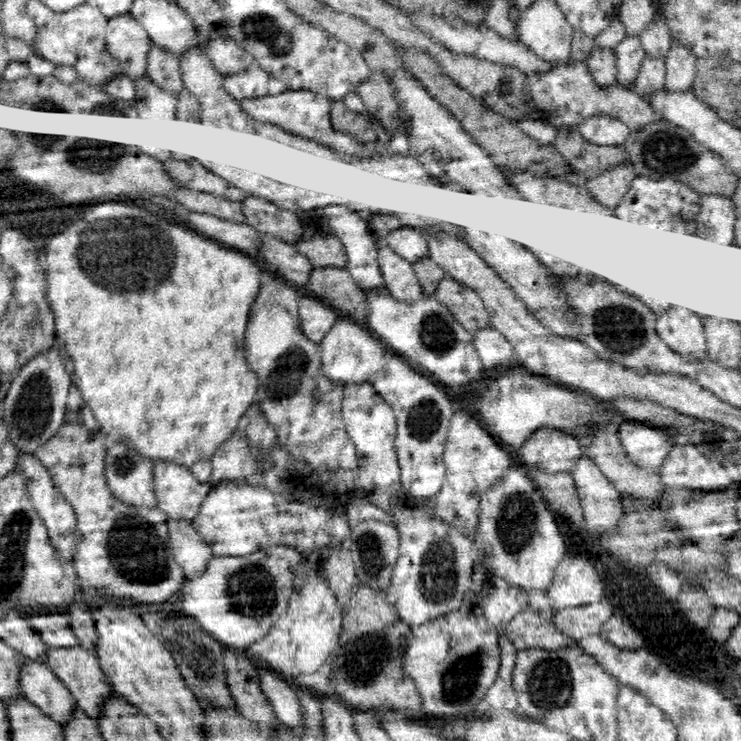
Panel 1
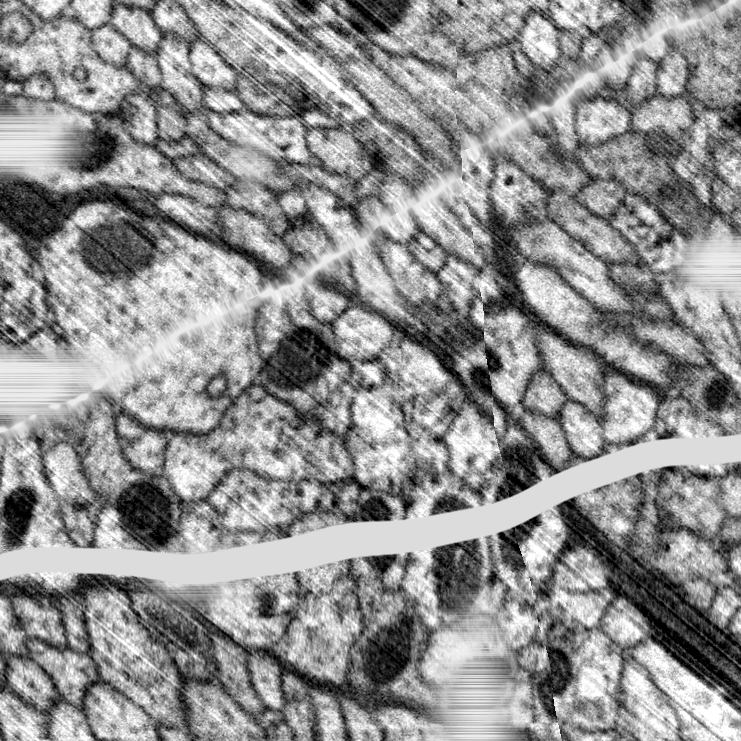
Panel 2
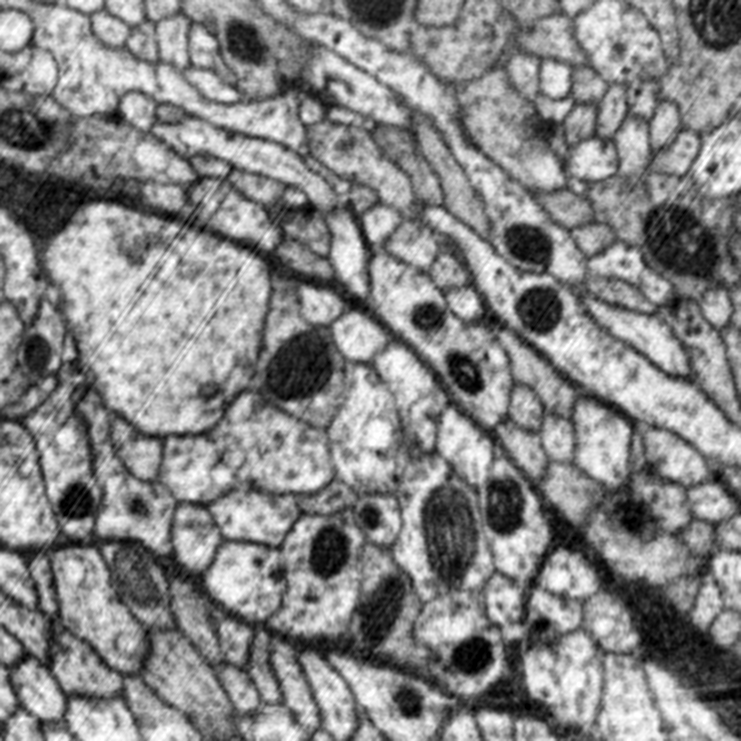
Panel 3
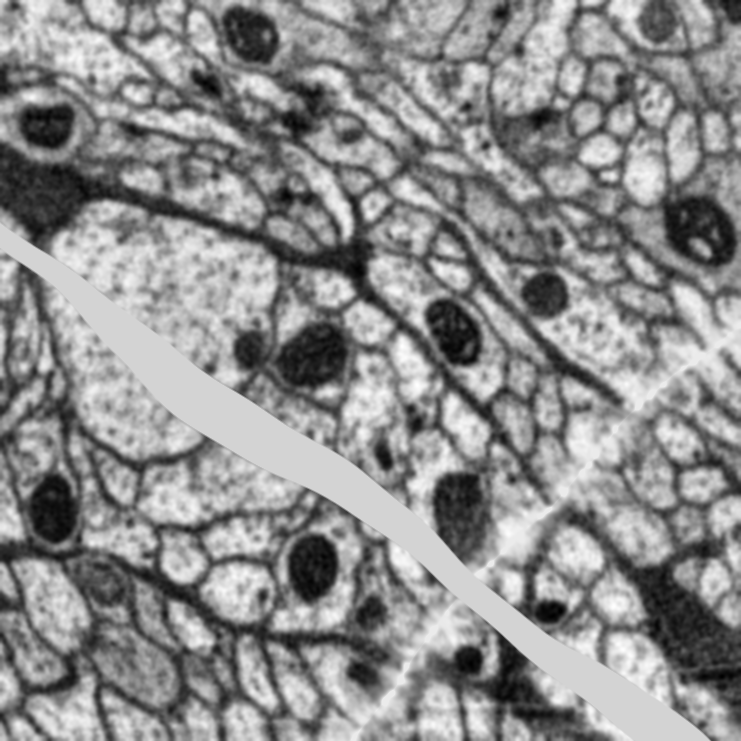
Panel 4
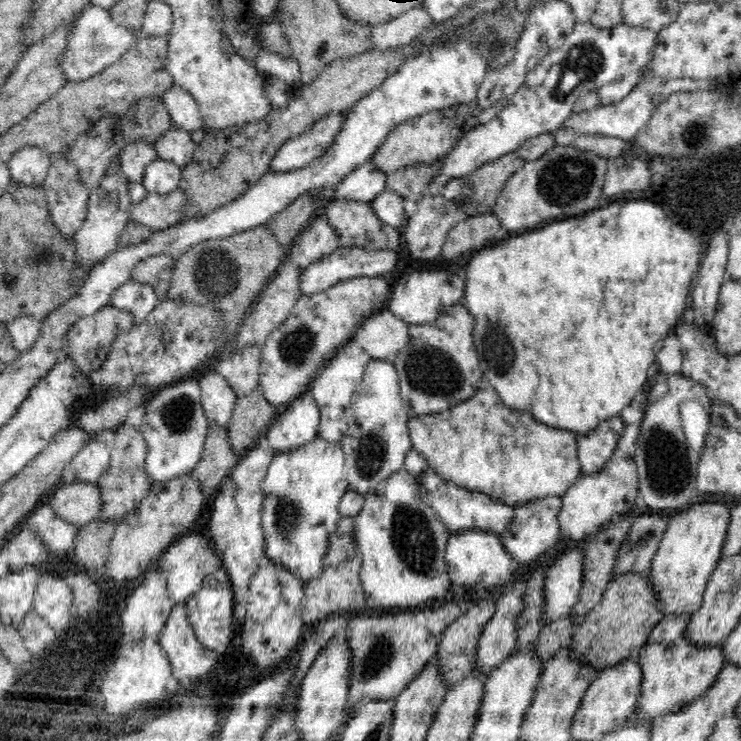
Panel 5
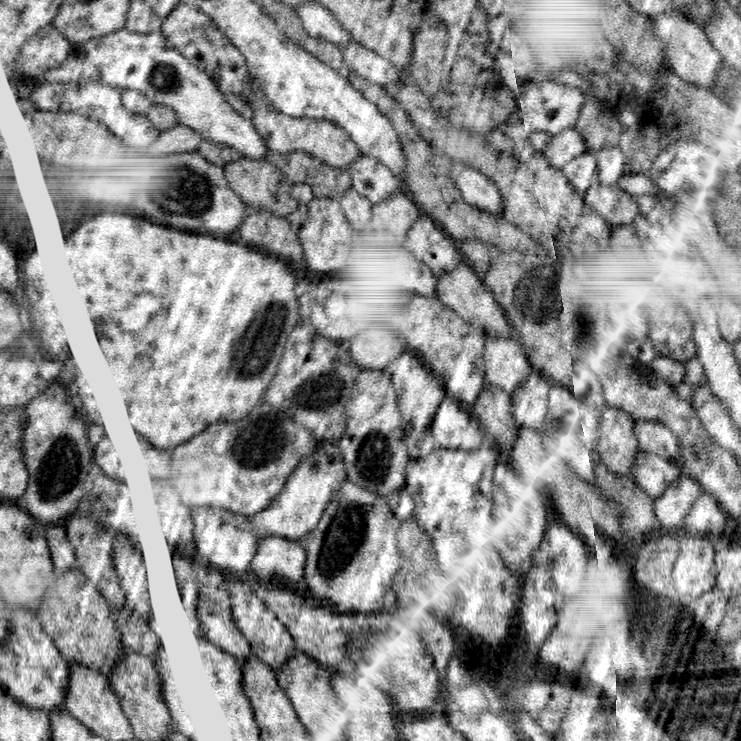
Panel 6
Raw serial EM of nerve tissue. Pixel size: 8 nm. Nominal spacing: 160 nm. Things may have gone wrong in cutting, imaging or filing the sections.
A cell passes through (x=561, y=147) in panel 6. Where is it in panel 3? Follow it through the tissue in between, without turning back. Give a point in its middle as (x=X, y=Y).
(x=581, y=125)

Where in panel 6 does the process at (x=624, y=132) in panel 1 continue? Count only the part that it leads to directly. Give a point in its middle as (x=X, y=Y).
(x=583, y=173)

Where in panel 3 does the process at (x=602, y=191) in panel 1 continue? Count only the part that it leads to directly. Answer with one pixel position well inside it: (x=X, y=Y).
(x=591, y=239)

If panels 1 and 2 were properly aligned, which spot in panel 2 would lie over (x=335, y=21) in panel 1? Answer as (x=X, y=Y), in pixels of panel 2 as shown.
(x=324, y=47)

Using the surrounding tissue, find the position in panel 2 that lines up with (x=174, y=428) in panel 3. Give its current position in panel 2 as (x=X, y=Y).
(x=180, y=422)

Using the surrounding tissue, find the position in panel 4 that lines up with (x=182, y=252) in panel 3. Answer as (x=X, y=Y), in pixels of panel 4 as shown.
(x=186, y=245)

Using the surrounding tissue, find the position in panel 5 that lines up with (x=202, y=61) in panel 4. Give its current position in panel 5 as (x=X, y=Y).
(x=542, y=68)

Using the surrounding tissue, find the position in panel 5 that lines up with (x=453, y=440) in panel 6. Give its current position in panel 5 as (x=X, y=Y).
(x=307, y=427)

